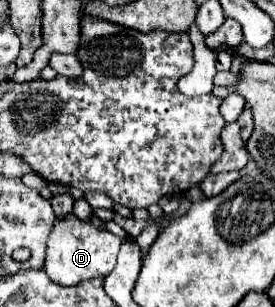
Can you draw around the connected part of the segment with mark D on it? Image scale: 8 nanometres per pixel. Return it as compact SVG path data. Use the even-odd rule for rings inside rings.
M74 213L58 217L48 237L48 253L44 271L60 285L78 285L94 277L106 277L114 265L120 249L120 237L108 233L104 227L96 227L92 221L82 221Z

